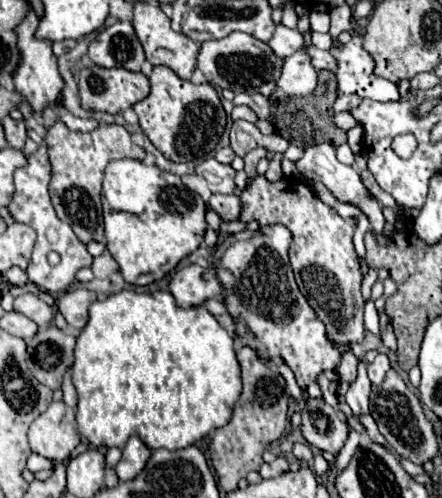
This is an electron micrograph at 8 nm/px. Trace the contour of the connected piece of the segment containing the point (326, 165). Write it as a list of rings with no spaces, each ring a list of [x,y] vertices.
[[[320,143],[320,145],[312,145],[312,147],[306,147],[304,149],[304,155],[296,161],[296,169],[300,175],[306,175],[308,179],[318,179],[322,181],[338,201],[342,203],[350,203],[350,205],[356,205],[368,219],[370,219],[370,225],[372,225],[372,231],[382,231],[384,229],[384,217],[382,217],[382,209],[378,205],[378,201],[374,201],[368,193],[368,189],[364,187],[358,171],[354,167],[348,167],[348,165],[342,165],[338,159],[336,159],[336,153],[334,153],[334,147],[328,145],[328,143]]]

